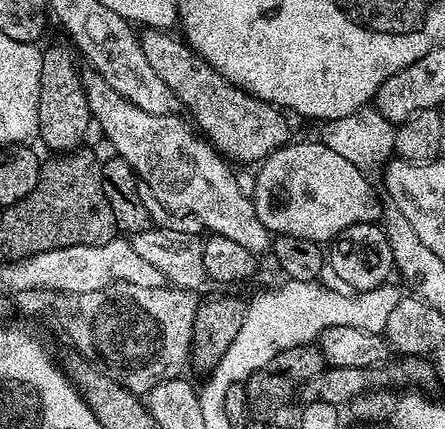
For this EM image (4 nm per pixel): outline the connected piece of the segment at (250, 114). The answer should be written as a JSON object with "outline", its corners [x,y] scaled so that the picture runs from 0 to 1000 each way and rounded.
{"outline":[[[324,68],[312,79],[317,121],[326,121],[326,140],[344,149],[344,168],[380,196],[389,224],[402,231],[404,249],[438,273],[436,291],[490,357],[521,380],[582,382],[656,329],[654,294],[638,259],[569,226],[546,203],[526,200],[512,182],[499,182],[409,86],[391,89],[389,82],[371,70]]]}

